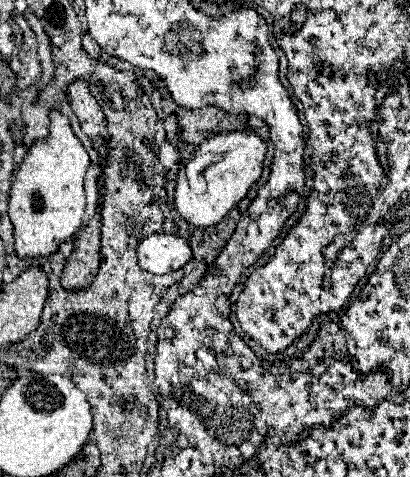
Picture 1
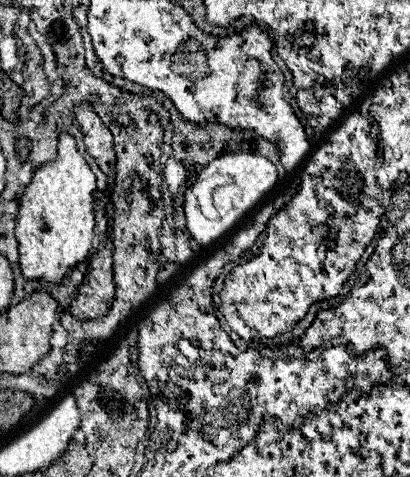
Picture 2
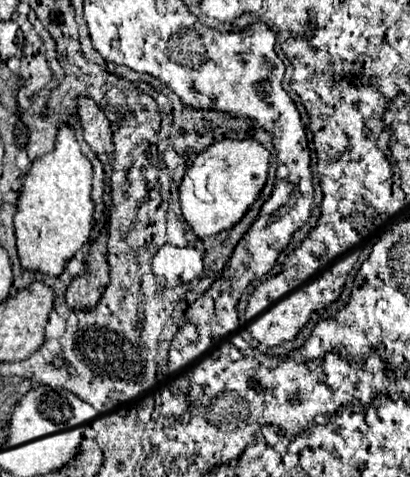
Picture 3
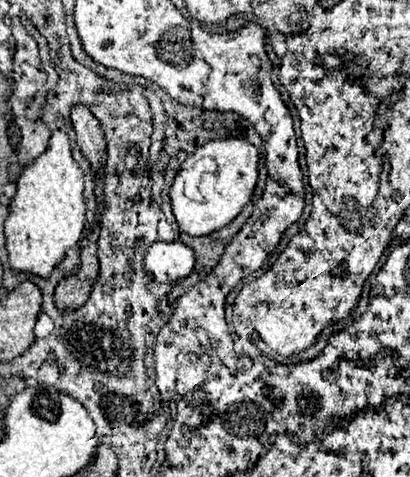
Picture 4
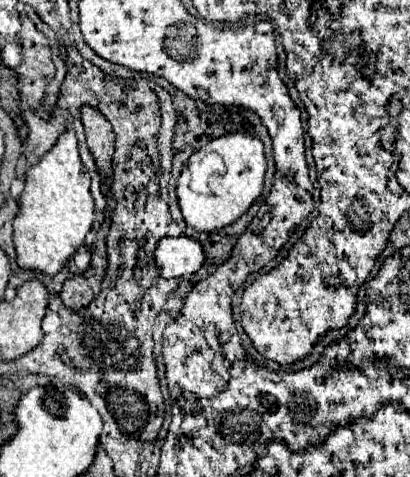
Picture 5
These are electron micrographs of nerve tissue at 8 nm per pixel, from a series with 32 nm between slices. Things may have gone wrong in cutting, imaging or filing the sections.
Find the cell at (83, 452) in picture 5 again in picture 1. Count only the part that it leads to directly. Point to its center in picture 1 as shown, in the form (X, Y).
(42, 422)

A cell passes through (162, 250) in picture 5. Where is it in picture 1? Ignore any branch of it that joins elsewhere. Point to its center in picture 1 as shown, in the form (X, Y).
(161, 254)

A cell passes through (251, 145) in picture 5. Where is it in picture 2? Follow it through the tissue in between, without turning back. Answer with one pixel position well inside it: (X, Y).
(232, 198)

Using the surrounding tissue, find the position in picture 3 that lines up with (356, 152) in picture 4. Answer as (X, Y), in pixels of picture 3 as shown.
(369, 157)

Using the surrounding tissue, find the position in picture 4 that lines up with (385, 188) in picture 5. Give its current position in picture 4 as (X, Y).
(378, 193)

